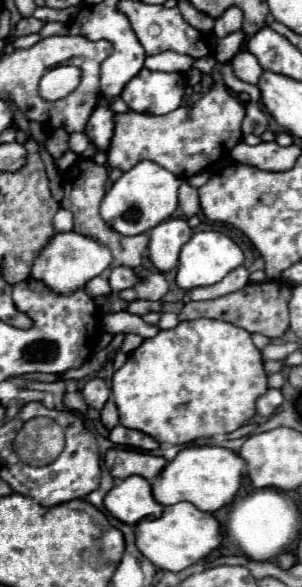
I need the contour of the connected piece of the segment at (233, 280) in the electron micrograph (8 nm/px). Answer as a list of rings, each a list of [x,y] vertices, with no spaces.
[[[240,266],[240,268],[232,270],[218,284],[190,290],[190,298],[192,300],[212,300],[212,298],[218,298],[218,296],[226,296],[226,294],[232,294],[232,292],[238,292],[238,290],[242,290],[250,282],[248,278],[250,278],[250,272],[244,266]]]

